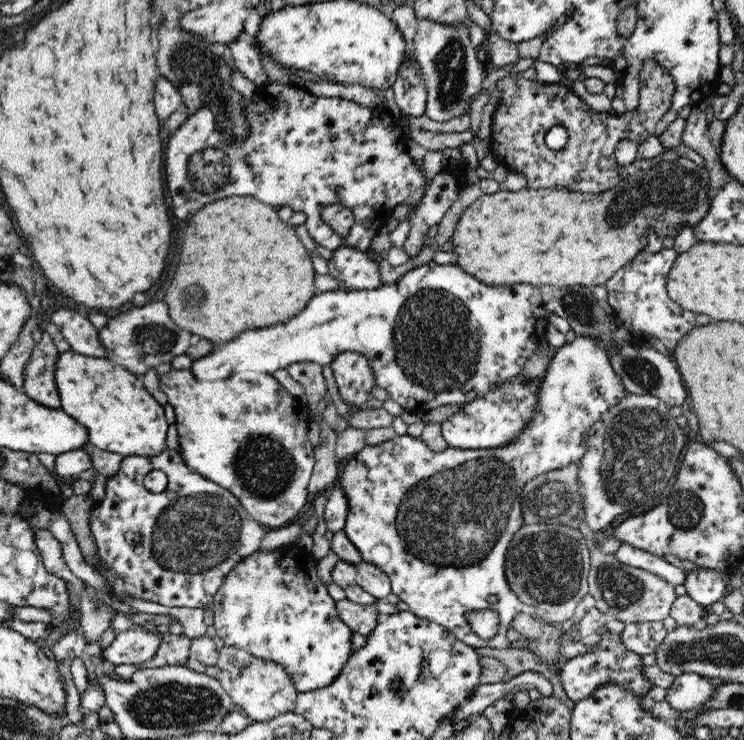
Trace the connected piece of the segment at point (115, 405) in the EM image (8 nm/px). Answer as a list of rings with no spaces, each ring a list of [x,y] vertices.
[[[72,350],[58,354],[54,363],[61,409],[86,426],[90,444],[124,457],[157,456],[167,448],[169,424],[163,406],[144,387],[142,377],[106,358],[84,356]]]

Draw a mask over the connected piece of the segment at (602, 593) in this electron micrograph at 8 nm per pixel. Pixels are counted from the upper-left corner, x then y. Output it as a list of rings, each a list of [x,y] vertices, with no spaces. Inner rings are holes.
[[[600,549],[592,550],[587,579],[589,593],[595,599],[595,606],[605,616],[611,615],[624,623],[660,622],[671,616],[671,608],[677,597],[675,585],[660,575],[620,562],[616,555],[604,554]]]

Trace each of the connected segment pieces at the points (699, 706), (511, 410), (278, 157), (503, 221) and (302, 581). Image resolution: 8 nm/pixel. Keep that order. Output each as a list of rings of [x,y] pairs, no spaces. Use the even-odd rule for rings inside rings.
[[[685,673],[676,677],[672,688],[666,692],[666,701],[675,710],[706,711],[704,704],[714,696],[720,682],[707,677]]]
[[[516,375],[482,398],[465,403],[458,412],[451,414],[442,424],[442,435],[448,446],[462,450],[488,450],[502,448],[514,442],[518,434],[528,426],[538,410],[538,390],[540,382],[528,381],[524,375]]]
[[[268,82],[260,86],[256,93],[257,103],[247,99],[244,102],[247,139],[229,142],[230,135],[220,131],[214,113],[209,108],[201,108],[189,115],[168,140],[166,186],[176,218],[186,218],[188,214],[198,212],[204,204],[228,196],[254,197],[274,208],[285,206],[292,208],[294,213],[303,212],[307,217],[304,225],[316,245],[333,252],[343,245],[366,252],[376,232],[393,217],[396,206],[408,203],[412,208],[420,204],[427,190],[421,163],[408,155],[408,138],[402,124],[388,112],[384,104],[370,108],[346,98],[317,96],[294,84]],[[231,143],[234,150],[212,148],[218,144]],[[332,204],[346,206],[354,214],[355,221],[348,238],[337,234],[321,218],[322,210]]]
[[[683,155],[671,161],[660,161],[648,170],[634,167],[628,178],[620,179],[618,186],[602,194],[570,191],[562,186],[538,190],[523,186],[515,192],[502,190],[483,195],[464,210],[453,232],[454,252],[460,256],[458,266],[488,285],[524,283],[539,288],[550,284],[556,289],[603,286],[648,245],[646,228],[653,229],[658,237],[675,239],[680,228],[695,226],[704,219],[711,206],[710,192],[708,169]]]
[[[289,544],[277,550],[258,550],[242,559],[226,575],[214,595],[211,608],[214,628],[228,646],[236,646],[249,654],[281,665],[292,678],[298,693],[325,688],[347,666],[352,651],[352,629],[338,617],[336,601],[318,576],[318,565],[312,551]]]

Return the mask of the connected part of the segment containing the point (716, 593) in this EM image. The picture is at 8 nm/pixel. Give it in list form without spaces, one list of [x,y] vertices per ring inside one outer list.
[[[699,567],[694,570],[686,570],[684,586],[686,594],[705,608],[722,598],[727,585],[718,569]]]

